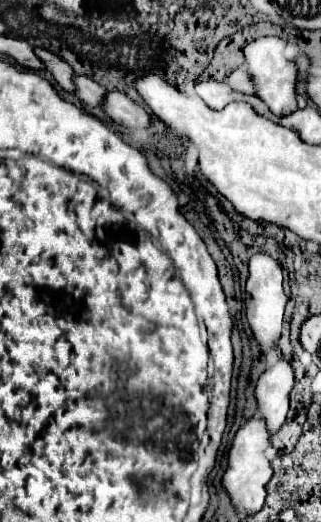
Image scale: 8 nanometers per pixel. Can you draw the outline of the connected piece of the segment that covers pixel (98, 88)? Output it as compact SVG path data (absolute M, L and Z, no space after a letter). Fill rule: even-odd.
M74 77L76 81L76 95L90 107L100 107L104 103L104 93L108 91L106 87L102 87L100 83L92 81L90 77Z

